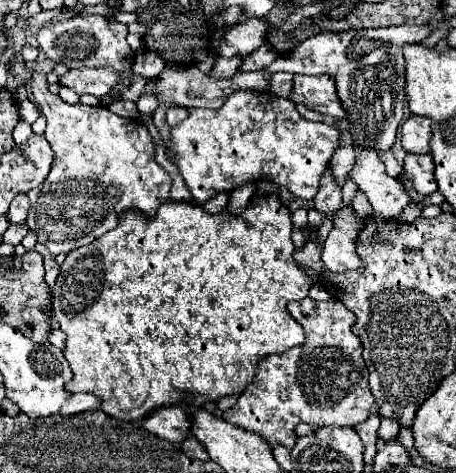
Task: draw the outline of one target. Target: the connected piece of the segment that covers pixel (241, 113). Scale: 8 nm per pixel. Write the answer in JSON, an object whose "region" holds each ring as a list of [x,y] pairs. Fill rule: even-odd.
{"region":[[[238,90],[230,98],[226,98],[220,110],[208,108],[192,108],[190,116],[172,128],[170,134],[170,148],[174,150],[174,164],[178,166],[184,182],[196,202],[206,202],[220,192],[232,192],[238,186],[258,182],[266,178],[268,182],[286,186],[294,196],[304,200],[312,200],[318,192],[320,178],[330,166],[330,160],[340,146],[342,134],[326,124],[326,122],[310,122],[298,114],[292,100],[278,98],[270,92],[256,92],[256,90]]]}

